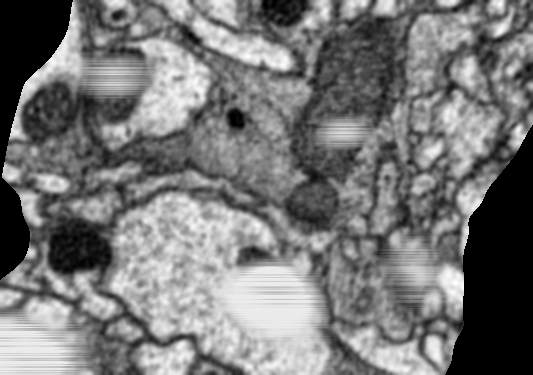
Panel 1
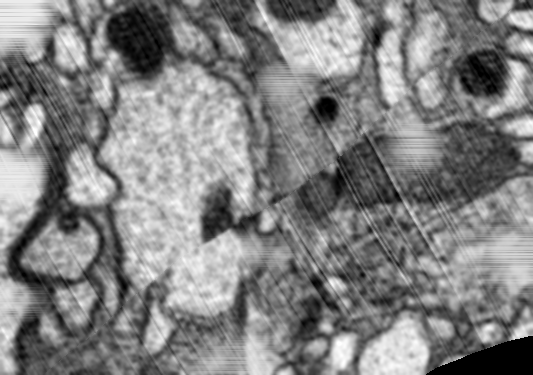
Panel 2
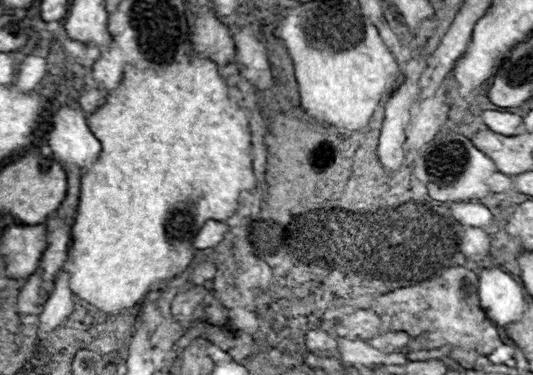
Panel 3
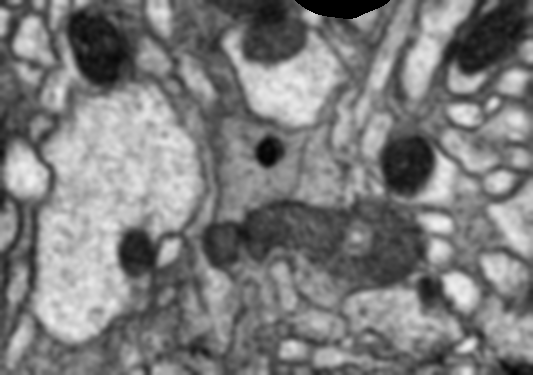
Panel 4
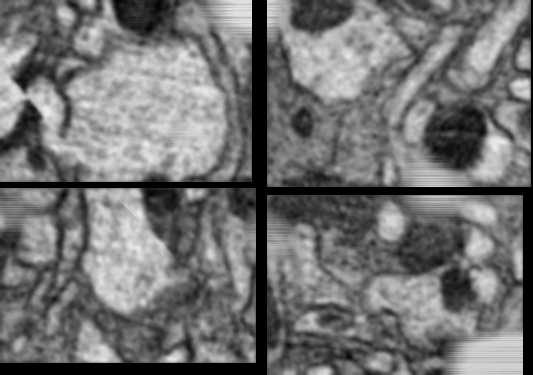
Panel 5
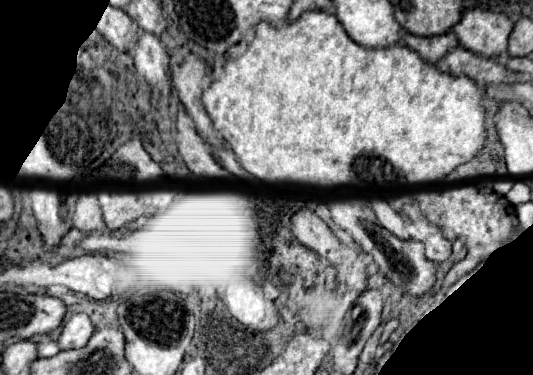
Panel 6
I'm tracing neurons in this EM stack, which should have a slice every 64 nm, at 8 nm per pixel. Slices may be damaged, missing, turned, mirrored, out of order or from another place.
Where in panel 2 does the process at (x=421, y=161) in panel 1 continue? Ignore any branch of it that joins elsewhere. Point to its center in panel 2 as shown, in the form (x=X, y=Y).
(x=436, y=269)

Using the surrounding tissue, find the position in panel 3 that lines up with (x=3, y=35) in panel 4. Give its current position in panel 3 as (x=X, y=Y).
(x=58, y=17)

